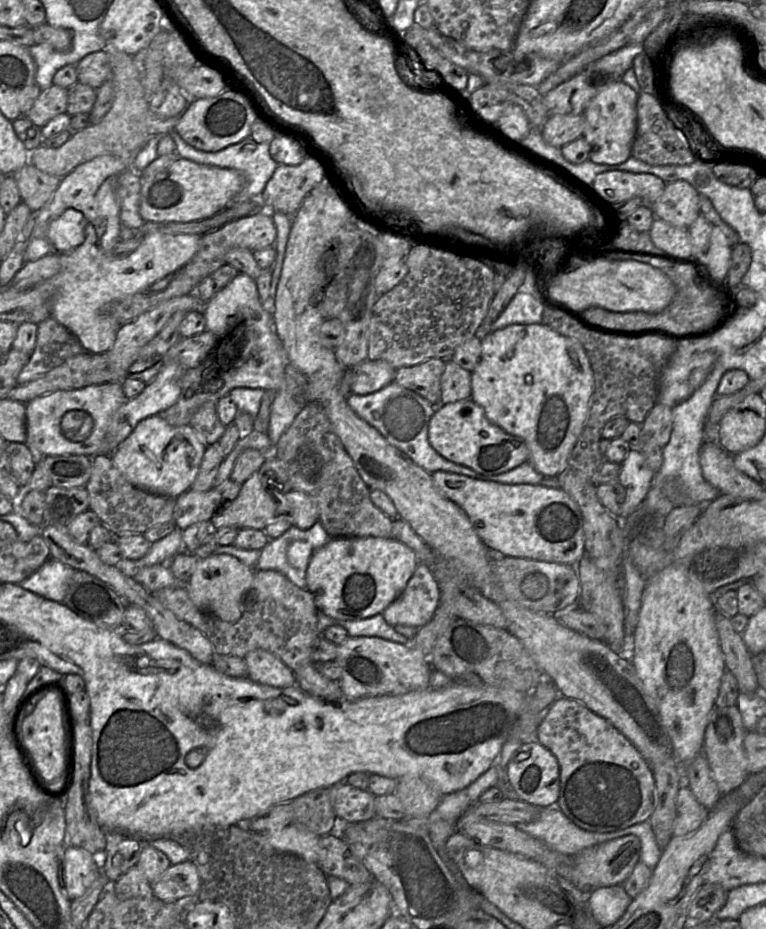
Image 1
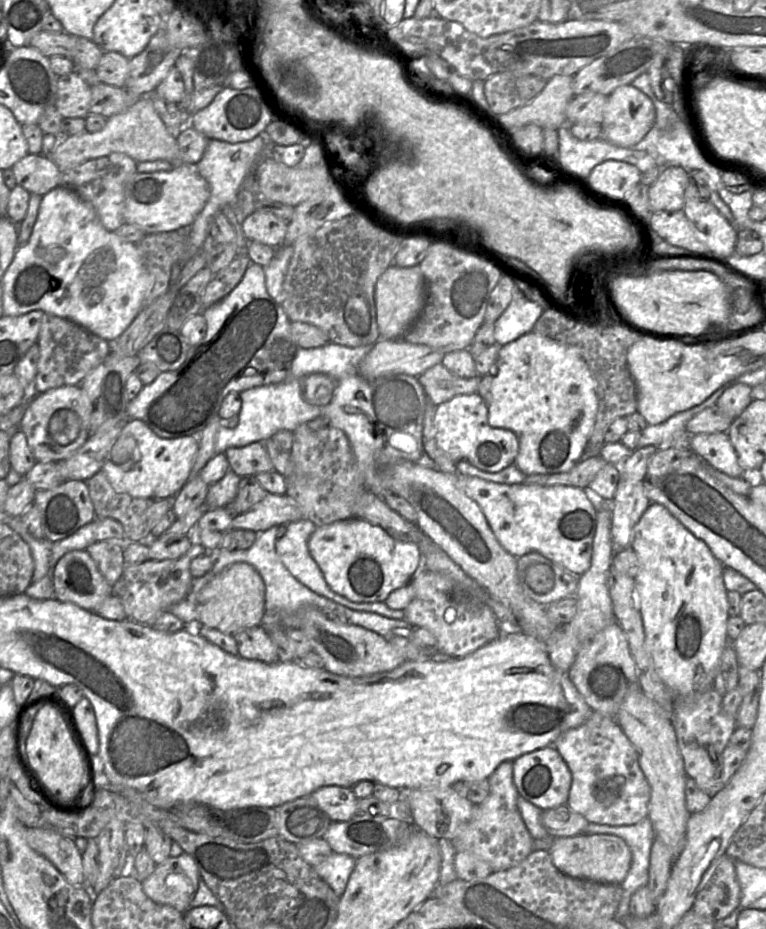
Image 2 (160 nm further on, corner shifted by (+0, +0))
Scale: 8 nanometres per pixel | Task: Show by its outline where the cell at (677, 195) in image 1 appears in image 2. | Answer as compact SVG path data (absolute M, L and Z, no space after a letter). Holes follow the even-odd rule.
M667 167L649 188L652 212L683 210L684 192L690 181L689 174L682 167Z

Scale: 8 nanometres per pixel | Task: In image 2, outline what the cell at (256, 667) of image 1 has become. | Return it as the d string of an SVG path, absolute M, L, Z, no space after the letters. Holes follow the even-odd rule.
M260 625L240 630L234 635L238 655L249 660L275 663L279 660L275 644Z

